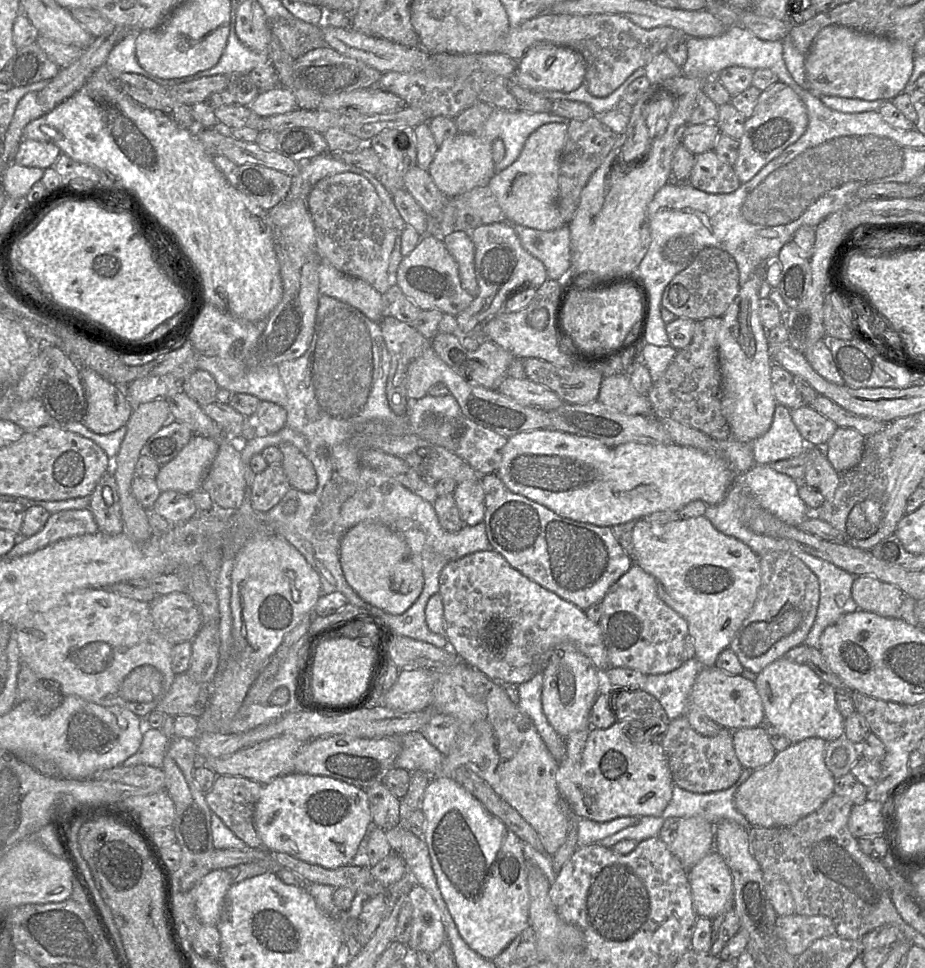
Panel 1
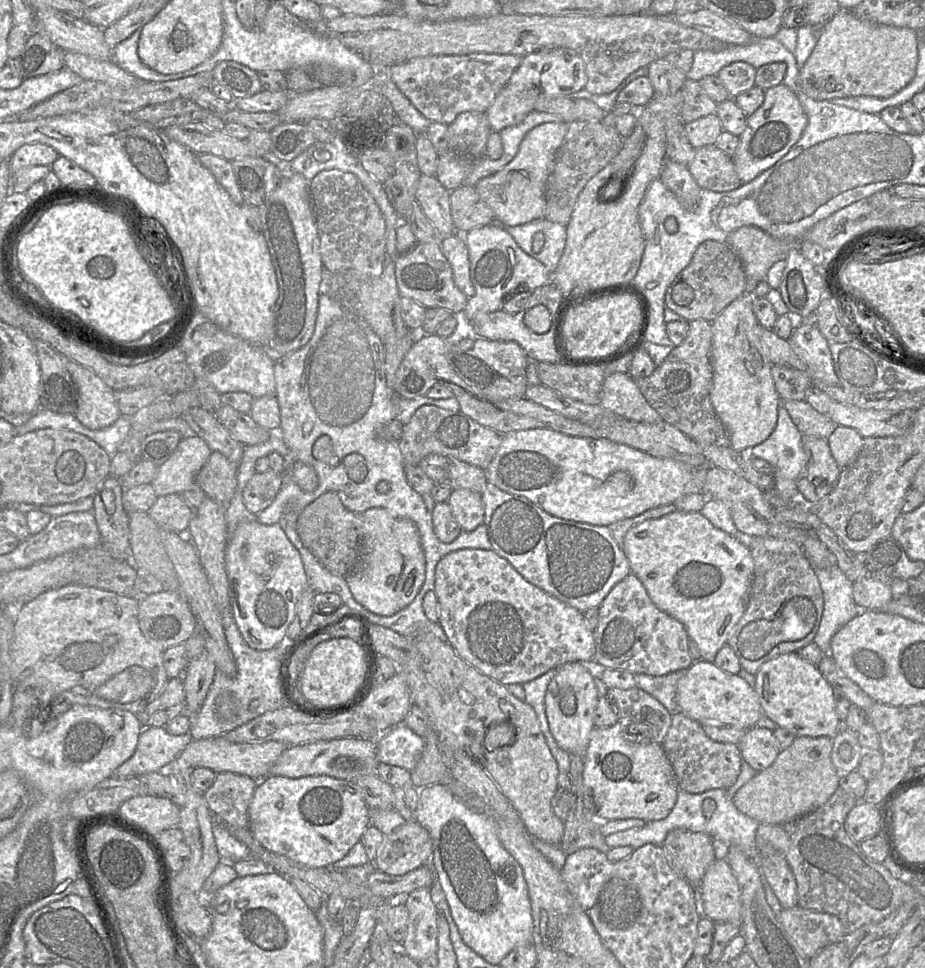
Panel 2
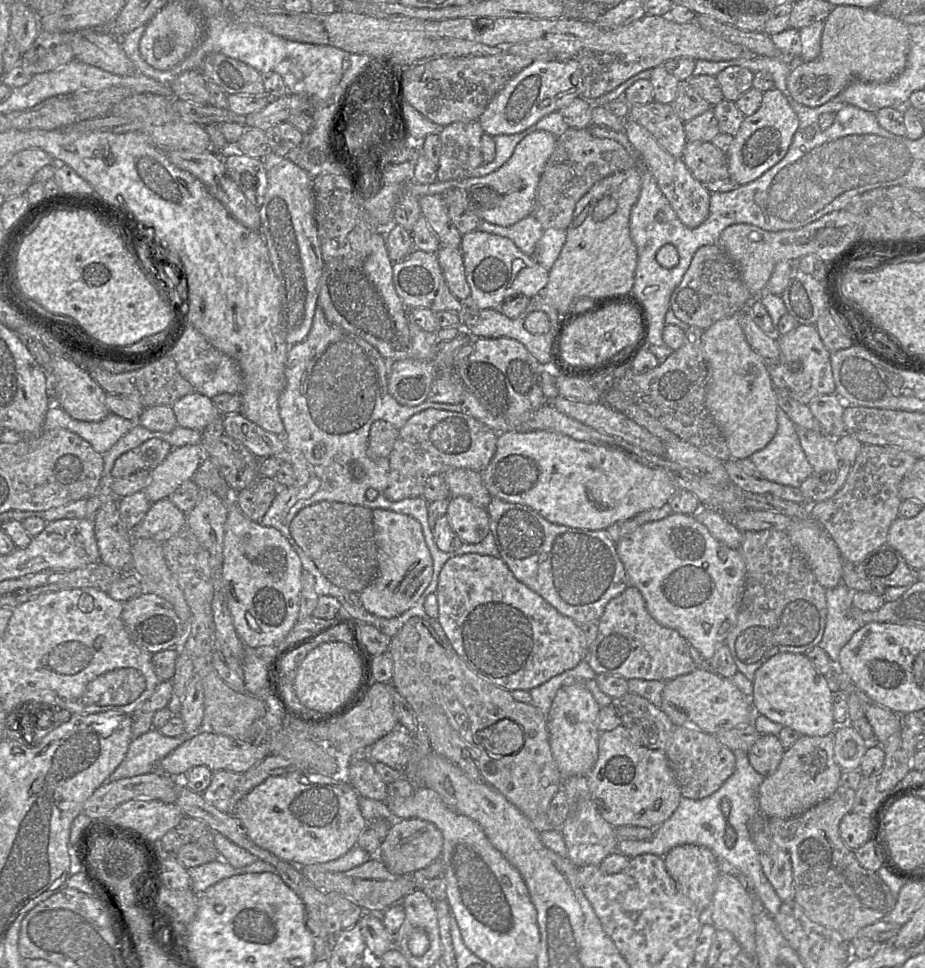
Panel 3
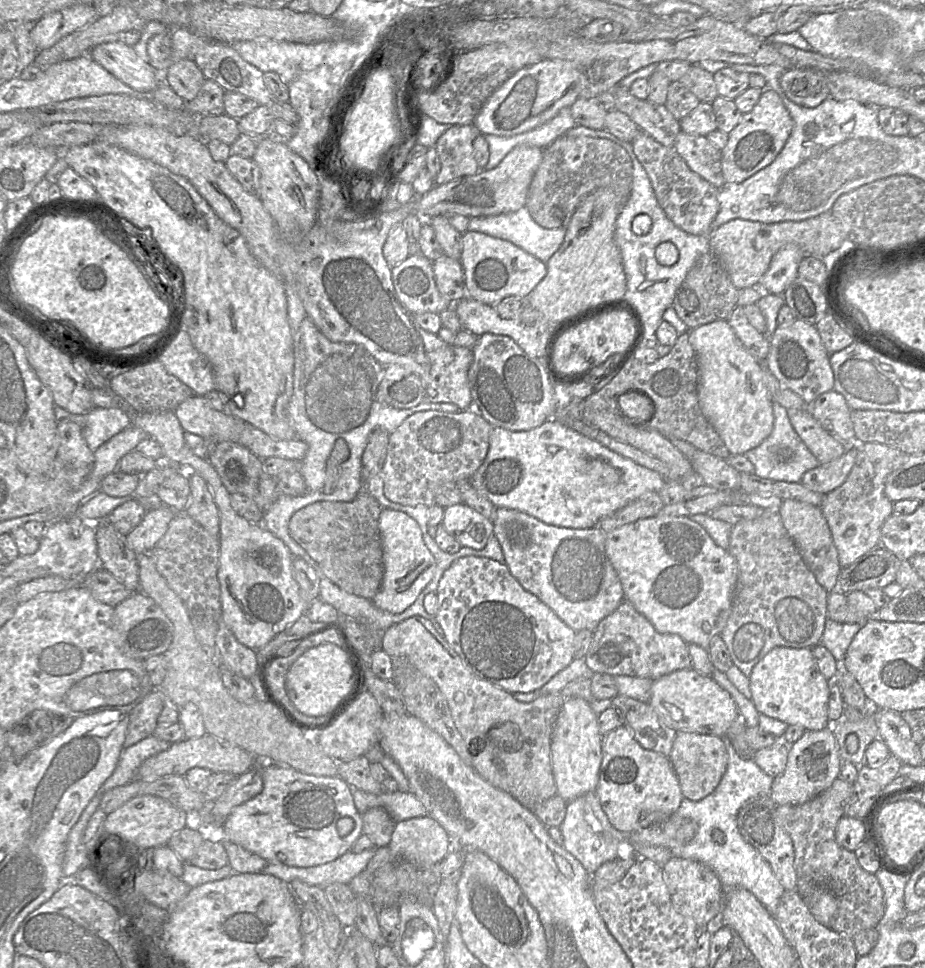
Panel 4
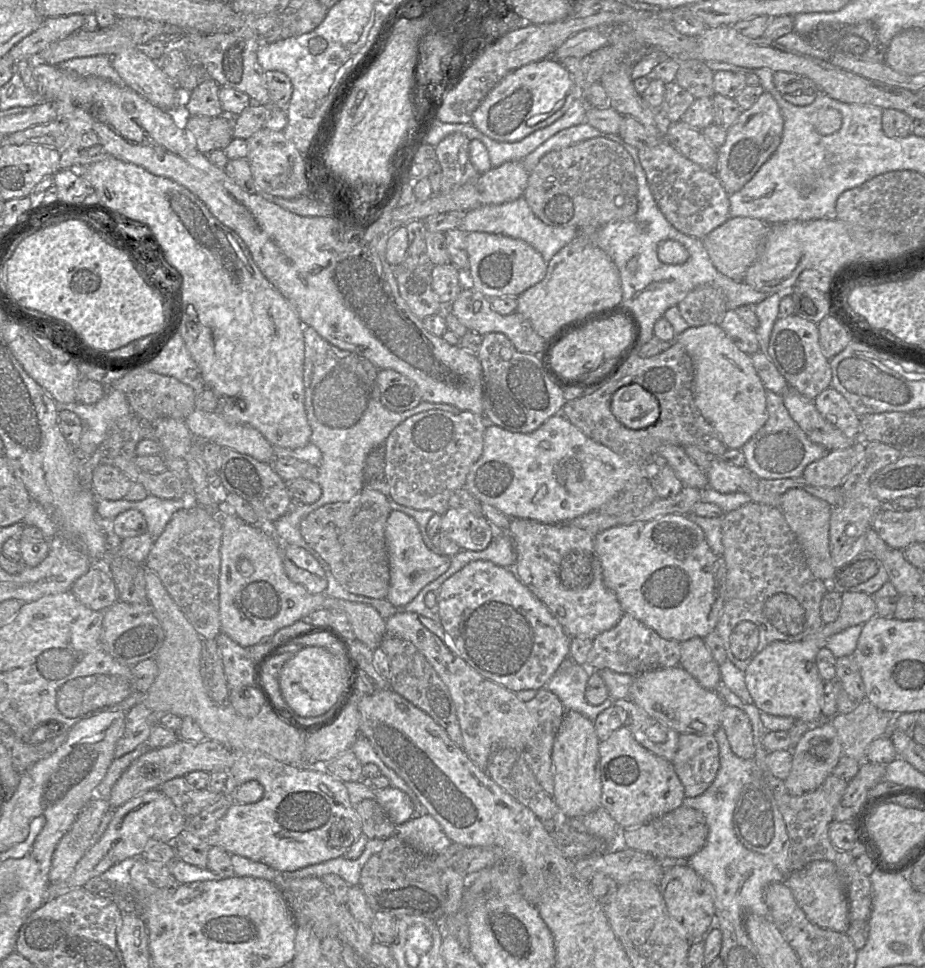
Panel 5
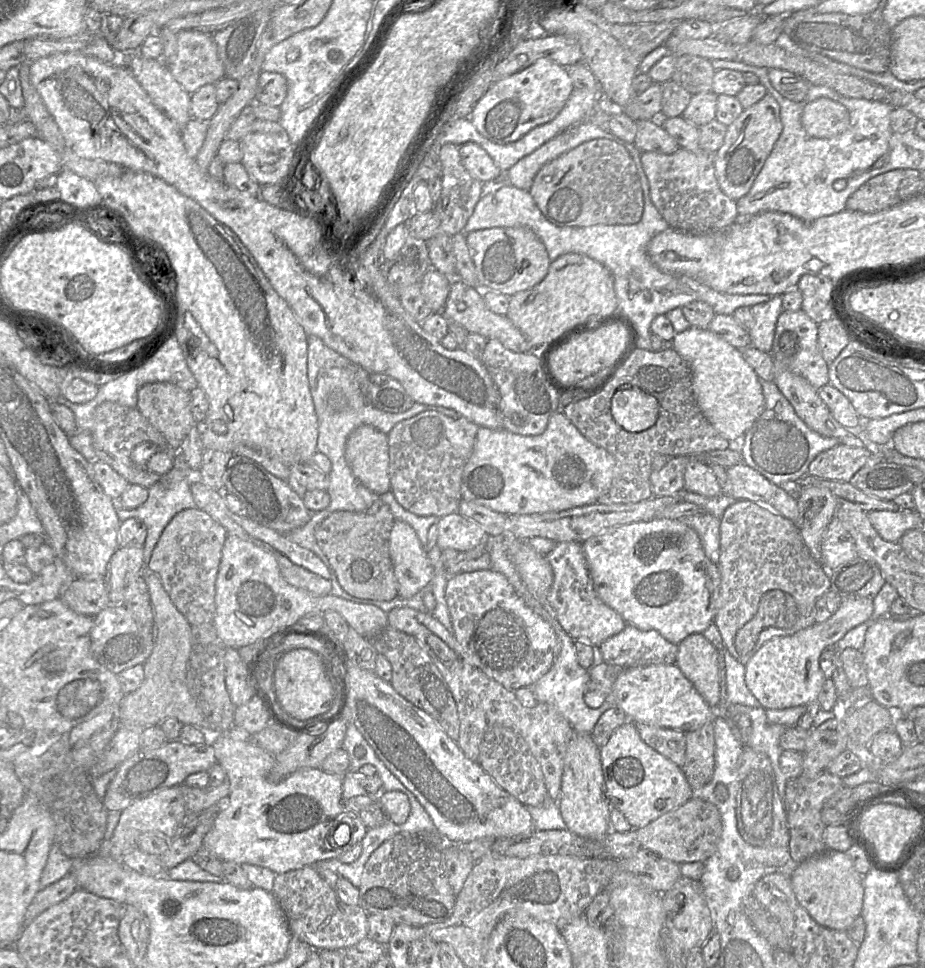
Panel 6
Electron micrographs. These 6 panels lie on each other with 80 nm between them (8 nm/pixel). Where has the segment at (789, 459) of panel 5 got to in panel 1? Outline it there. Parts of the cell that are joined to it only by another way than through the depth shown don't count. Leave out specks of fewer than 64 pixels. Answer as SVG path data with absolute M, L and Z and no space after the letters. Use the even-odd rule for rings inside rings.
M781 404L775 408L769 430L751 442L754 463L759 465L797 457L807 446L792 420L791 410Z

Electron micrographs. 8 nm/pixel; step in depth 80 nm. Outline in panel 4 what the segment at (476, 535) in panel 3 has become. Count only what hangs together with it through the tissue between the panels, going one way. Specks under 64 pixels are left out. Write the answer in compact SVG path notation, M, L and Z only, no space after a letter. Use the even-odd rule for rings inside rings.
M465 503L444 509L442 525L462 547L482 549L493 533L493 523Z

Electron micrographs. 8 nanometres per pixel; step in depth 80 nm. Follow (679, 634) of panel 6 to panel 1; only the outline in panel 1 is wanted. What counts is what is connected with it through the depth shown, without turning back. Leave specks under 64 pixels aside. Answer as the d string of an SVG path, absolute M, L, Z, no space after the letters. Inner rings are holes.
M704 515L664 525L639 520L633 528L632 540L634 564L655 578L659 598L687 621L695 658L702 668L716 667L718 656L729 648L755 604L761 583L760 557L740 540L719 532Z

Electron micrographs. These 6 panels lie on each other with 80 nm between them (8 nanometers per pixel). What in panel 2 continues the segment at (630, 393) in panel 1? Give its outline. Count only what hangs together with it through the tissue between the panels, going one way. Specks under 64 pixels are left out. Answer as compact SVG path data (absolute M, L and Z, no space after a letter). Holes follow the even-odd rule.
M614 372L606 376L599 405L628 420L650 424L663 421L629 374Z

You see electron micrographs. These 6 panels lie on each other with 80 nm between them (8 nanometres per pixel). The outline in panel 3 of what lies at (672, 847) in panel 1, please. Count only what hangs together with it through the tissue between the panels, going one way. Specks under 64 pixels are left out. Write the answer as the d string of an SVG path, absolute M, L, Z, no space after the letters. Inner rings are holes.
M684 844L672 848L663 857L667 872L675 881L680 892L690 899L698 911L709 912L711 899L719 874L719 866L714 853L706 847Z

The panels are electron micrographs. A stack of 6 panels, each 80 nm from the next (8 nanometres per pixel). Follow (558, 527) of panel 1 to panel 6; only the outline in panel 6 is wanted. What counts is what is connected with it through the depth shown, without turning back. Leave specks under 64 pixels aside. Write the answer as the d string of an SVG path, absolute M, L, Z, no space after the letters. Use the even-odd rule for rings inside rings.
M576 541L557 542L554 549L546 554L553 570L553 583L547 596L547 604L564 631L574 640L583 640L598 648L605 640L620 633L627 625L623 617L606 605L597 595L590 575L582 543Z

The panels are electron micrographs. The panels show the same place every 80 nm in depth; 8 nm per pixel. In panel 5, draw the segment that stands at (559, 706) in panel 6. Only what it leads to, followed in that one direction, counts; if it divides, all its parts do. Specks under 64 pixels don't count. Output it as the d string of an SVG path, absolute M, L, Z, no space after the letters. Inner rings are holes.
M569 656L549 679L545 688L560 699L566 711L578 712L594 722L601 712L614 706L615 700L608 698L597 706L586 701L585 691L590 674L590 669L577 664Z

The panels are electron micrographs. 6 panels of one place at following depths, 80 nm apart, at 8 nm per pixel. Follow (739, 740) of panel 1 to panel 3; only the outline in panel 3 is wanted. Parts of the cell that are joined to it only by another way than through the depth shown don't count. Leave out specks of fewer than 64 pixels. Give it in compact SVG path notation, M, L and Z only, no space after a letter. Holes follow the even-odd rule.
M761 734L747 756L755 771L766 778L775 773L785 751L777 736Z

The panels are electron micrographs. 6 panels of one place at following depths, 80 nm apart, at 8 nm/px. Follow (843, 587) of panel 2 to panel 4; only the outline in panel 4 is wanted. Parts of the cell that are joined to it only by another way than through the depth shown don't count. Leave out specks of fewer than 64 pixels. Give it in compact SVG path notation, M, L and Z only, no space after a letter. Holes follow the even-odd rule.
M827 618L820 644L830 651L836 661L843 661L860 629L859 623L839 623Z

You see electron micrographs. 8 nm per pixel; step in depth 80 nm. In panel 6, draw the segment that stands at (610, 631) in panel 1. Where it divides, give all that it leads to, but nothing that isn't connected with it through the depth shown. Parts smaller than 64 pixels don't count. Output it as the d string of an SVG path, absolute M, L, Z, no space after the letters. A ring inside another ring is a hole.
M627 624L618 634L605 640L598 648L598 659L621 670L655 664L676 664L678 645L663 638L656 630L641 630Z

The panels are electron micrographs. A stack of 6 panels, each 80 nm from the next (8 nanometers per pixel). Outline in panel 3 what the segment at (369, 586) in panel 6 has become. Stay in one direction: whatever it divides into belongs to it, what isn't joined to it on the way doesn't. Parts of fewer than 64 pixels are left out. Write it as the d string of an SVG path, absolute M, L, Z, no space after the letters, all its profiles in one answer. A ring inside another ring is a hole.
M321 501L301 509L289 530L294 541L334 585L359 594L375 579L378 558L371 509Z

